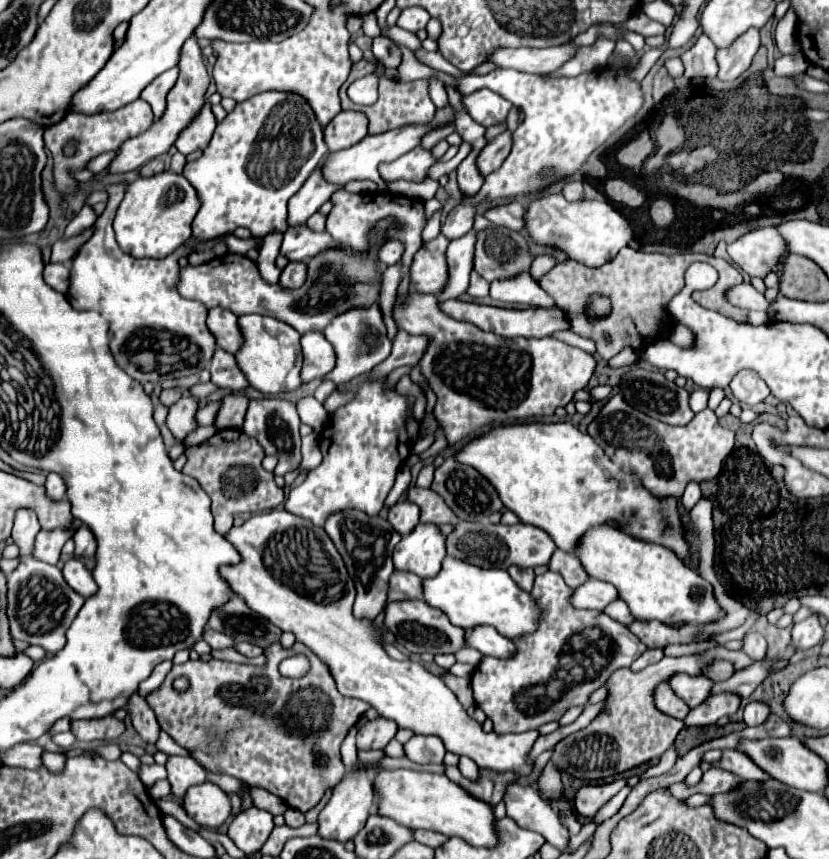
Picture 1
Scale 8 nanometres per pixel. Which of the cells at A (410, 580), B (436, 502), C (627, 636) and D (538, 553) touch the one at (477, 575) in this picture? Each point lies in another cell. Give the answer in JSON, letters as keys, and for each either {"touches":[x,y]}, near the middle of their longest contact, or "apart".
{"A":{"touches":[422,589]},"B":"apart","C":{"touches":[540,618]},"D":{"touches":[474,564]}}

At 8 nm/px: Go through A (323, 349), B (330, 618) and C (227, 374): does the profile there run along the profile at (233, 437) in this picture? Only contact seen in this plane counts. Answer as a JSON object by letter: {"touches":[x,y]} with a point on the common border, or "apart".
{"A":"apart","B":{"touches":[264,511]},"C":"apart"}

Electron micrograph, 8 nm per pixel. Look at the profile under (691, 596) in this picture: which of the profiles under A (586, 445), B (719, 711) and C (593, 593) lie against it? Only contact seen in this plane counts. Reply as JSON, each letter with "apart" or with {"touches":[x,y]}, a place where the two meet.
{"A":{"touches":[629,536]},"B":"apart","C":{"touches":[608,582]}}

